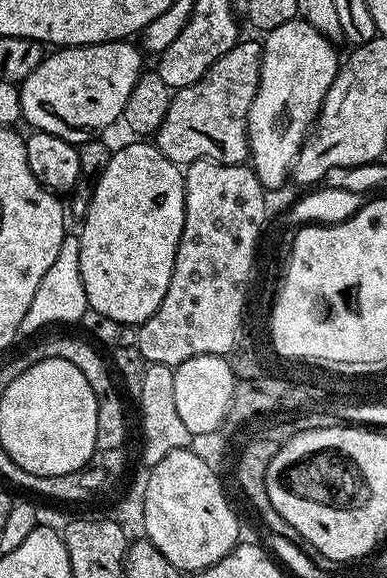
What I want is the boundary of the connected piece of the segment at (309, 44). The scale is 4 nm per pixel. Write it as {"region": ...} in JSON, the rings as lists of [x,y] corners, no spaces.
{"region":[[[298,17],[265,36],[258,92],[248,124],[248,159],[263,188],[278,187],[291,174],[298,150],[319,118],[324,97],[338,75],[340,55],[338,59],[334,47],[311,23],[303,23]]]}

